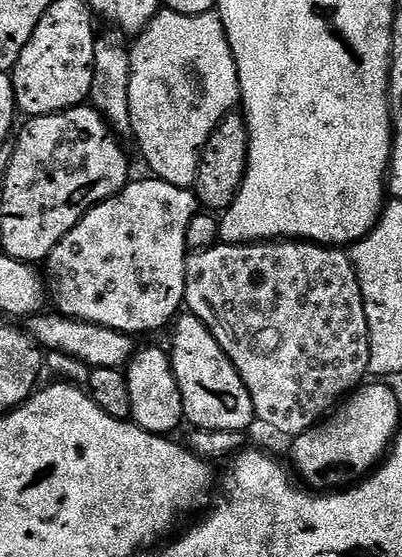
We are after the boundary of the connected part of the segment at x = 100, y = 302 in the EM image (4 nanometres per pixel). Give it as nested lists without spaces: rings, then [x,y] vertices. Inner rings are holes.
[[[149,176],[147,180],[134,179],[130,181],[126,187],[111,199],[107,199],[103,203],[99,203],[97,207],[93,207],[83,216],[81,222],[77,224],[54,247],[45,261],[47,274],[45,272],[45,286],[52,305],[60,315],[72,317],[75,320],[87,321],[90,324],[105,326],[109,329],[117,329],[118,332],[126,332],[128,335],[140,335],[139,332],[151,332],[165,325],[167,327],[172,320],[180,313],[184,305],[185,298],[185,270],[187,269],[187,258],[189,249],[187,246],[187,234],[189,224],[192,222],[201,205],[197,200],[194,191],[188,188],[173,186],[172,183],[165,182],[156,176]]]

